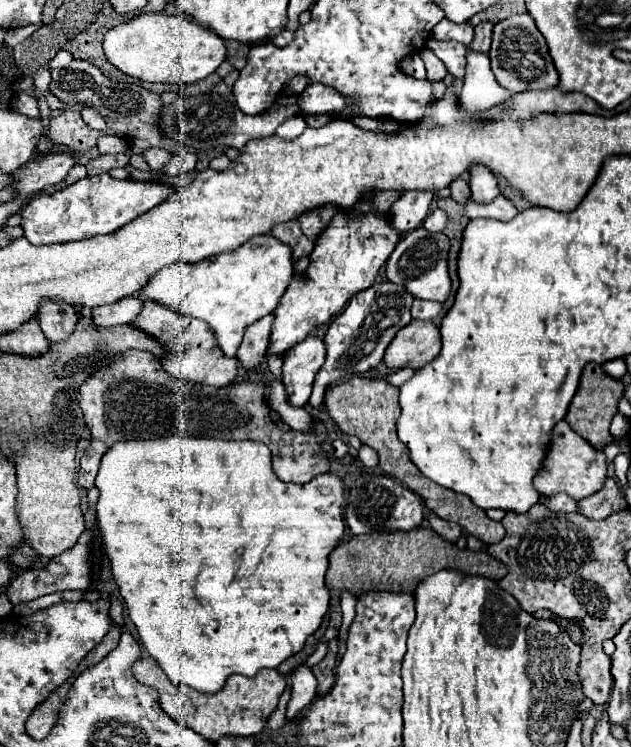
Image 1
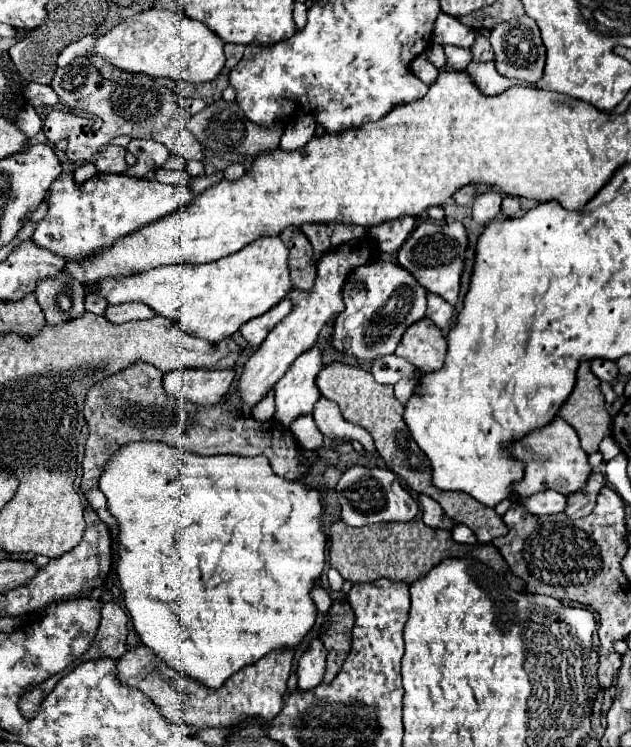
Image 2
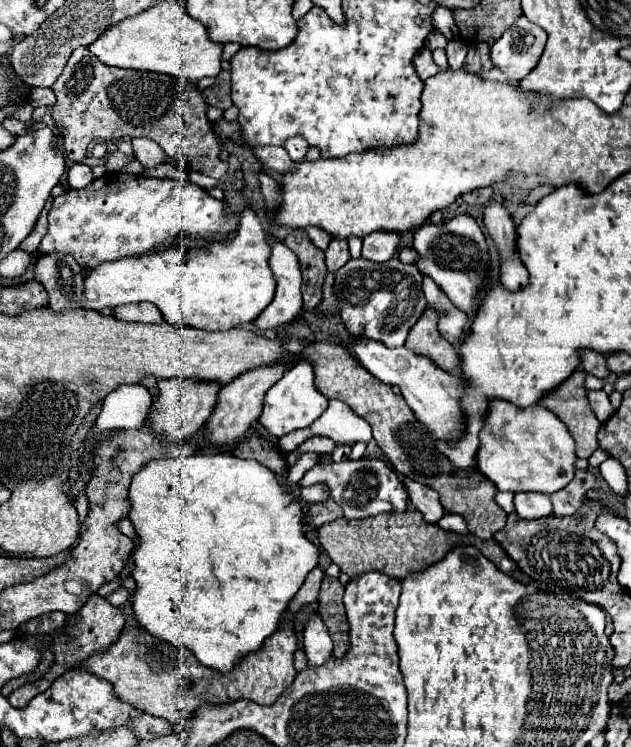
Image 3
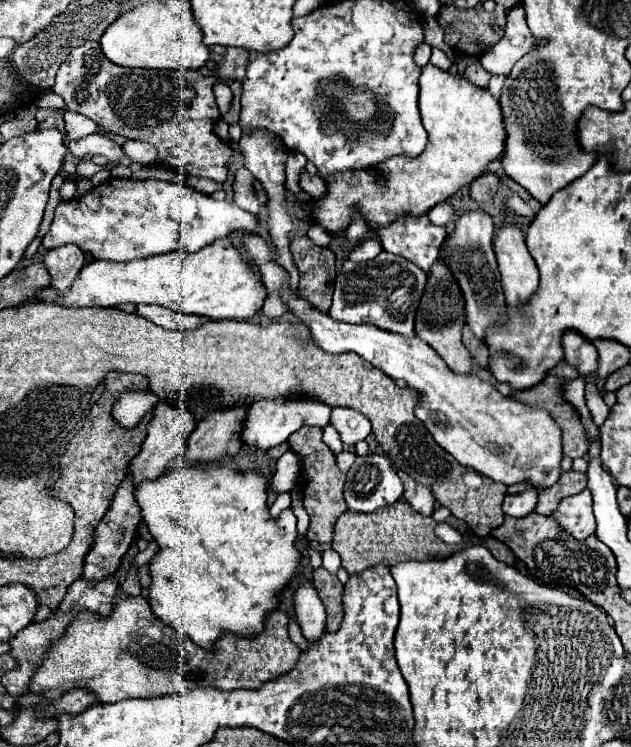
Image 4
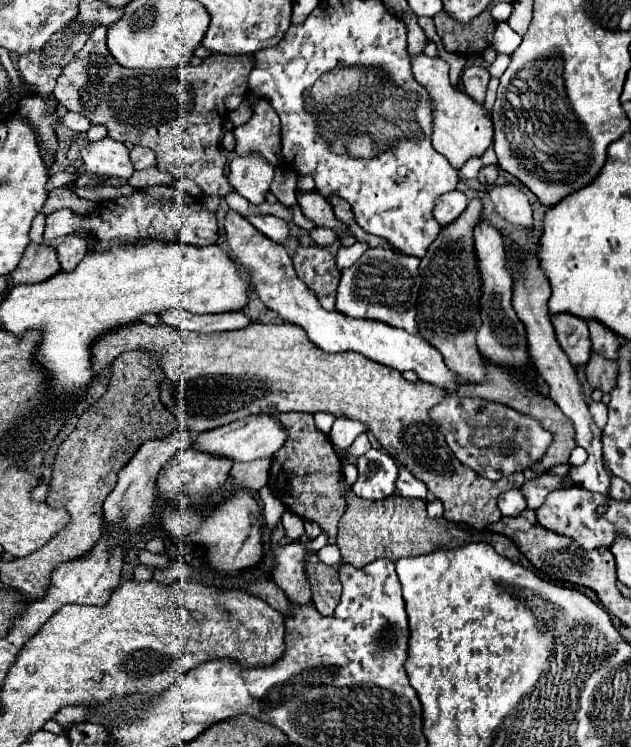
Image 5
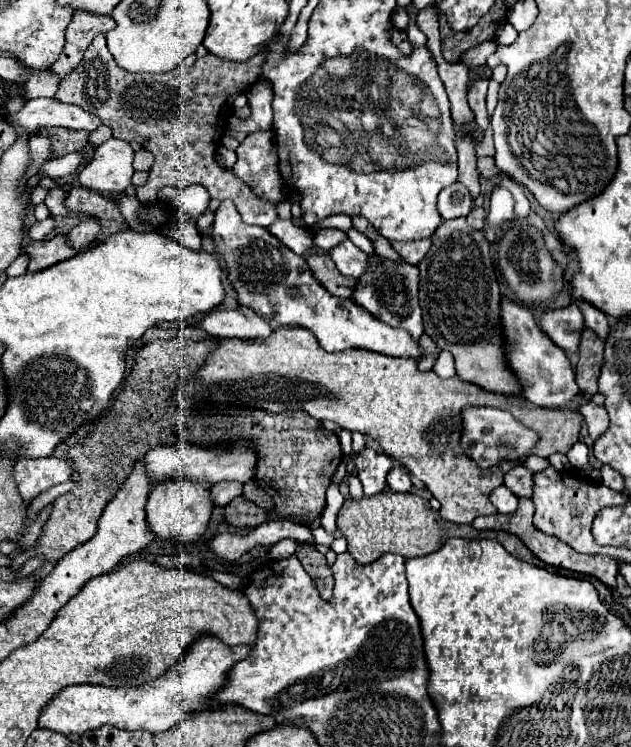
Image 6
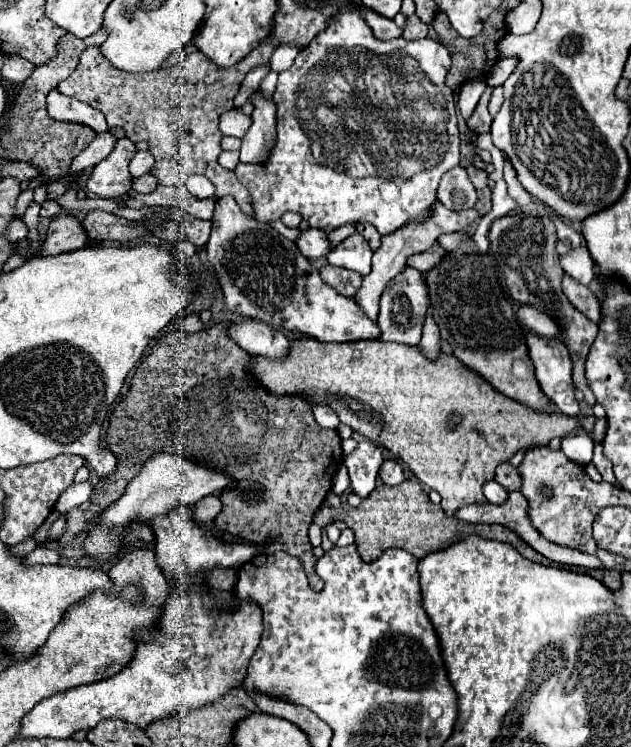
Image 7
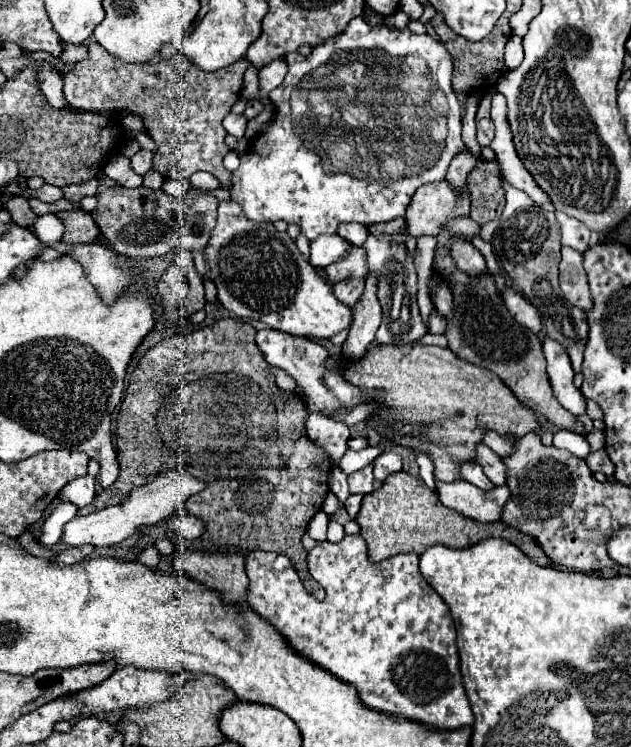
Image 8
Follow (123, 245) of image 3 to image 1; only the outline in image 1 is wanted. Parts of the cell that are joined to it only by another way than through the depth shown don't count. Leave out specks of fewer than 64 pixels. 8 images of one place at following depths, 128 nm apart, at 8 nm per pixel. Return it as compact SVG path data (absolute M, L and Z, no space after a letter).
M110 174L86 176L72 186L58 190L52 196L34 196L22 206L22 228L24 236L32 244L58 244L72 240L86 240L98 234L112 234L162 204L176 188L158 182L140 182L140 180L114 180Z

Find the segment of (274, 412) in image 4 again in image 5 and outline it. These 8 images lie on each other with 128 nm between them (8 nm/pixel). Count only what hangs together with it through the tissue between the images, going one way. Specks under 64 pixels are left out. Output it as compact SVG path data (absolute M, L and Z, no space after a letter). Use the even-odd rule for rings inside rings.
M318 412L318 414L314 414L314 420L316 420L318 430L322 430L324 434L328 434L328 432L330 432L330 428L332 428L334 416L332 416L332 414L324 414L324 412ZM254 414L254 416L246 416L242 420L230 422L222 428L202 432L194 442L194 448L202 450L202 452L216 454L216 456L232 458L234 462L252 462L252 460L258 460L258 458L274 456L274 452L284 442L286 442L286 428L272 414Z

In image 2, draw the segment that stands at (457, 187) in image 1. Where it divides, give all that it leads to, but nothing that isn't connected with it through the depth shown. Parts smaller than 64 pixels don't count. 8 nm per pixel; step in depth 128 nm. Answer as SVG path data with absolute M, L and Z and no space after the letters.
M464 186L458 194L454 194L454 200L456 200L456 204L466 204L466 206L472 206L474 196L476 196L474 186Z

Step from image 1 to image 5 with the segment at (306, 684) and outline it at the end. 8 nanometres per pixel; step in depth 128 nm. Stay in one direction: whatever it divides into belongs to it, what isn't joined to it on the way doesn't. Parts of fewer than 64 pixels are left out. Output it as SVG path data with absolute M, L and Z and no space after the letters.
M320 534L308 544L294 542L288 546L272 546L276 558L274 582L284 590L290 602L298 606L312 604L312 588L306 576L306 558L308 554L318 552L324 544L328 544L326 534Z

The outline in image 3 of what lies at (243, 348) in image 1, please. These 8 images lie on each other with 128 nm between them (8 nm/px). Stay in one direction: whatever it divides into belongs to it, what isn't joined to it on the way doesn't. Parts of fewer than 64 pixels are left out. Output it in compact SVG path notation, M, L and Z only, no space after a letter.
M272 234L272 256L270 256L270 268L276 278L276 296L268 304L268 308L254 320L254 326L258 330L270 330L280 324L292 322L298 312L302 310L302 276L298 270L298 258L290 254L288 246L280 238L274 238Z

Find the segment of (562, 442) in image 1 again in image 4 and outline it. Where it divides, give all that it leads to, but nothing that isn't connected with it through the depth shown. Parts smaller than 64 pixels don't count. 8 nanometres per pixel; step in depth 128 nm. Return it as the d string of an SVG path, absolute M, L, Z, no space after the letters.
M246 236L246 252L258 264L268 292L282 292L282 298L286 298L290 306L288 310L310 328L322 350L330 354L356 352L362 360L382 370L392 380L404 380L408 388L418 392L418 404L414 410L416 416L424 422L438 446L452 454L462 466L474 468L476 472L506 486L530 482L536 490L544 490L558 482L562 474L560 462L564 458L562 432L546 410L526 406L514 396L504 396L490 382L480 380L474 374L454 374L418 336L402 338L370 324L344 324L308 306L308 302L286 290L288 274L276 264L270 246L260 236Z

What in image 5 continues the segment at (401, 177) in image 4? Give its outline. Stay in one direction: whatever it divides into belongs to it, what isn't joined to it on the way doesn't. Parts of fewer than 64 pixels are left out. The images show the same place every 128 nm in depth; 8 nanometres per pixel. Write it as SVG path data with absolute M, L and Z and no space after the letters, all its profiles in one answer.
M426 54L412 56L412 74L428 90L432 98L432 146L442 152L454 170L460 170L466 160L482 156L494 142L494 128L484 104L474 102L466 92L454 88L448 80L448 66L442 58L430 58Z

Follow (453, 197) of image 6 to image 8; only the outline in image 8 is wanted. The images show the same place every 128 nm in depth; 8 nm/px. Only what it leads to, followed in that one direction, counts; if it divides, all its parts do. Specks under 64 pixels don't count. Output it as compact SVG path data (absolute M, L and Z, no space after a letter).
M466 148L450 162L448 172L446 172L446 182L452 190L462 190L462 182L466 182L470 170L476 166L478 158L472 156Z

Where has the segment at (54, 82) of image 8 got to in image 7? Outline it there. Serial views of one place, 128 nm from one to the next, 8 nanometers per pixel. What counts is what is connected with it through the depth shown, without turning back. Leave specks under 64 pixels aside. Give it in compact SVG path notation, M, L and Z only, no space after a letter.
M52 90L48 94L46 110L48 110L50 118L56 118L58 122L84 124L84 126L90 126L94 132L108 130L108 124L106 124L106 118L104 118L102 112L90 108L84 102L78 102L78 100L72 100L68 96L62 96L58 90Z

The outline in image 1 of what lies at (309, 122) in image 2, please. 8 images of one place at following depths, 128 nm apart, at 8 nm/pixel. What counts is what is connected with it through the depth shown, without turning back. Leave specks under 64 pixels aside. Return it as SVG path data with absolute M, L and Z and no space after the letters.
M294 116L294 118L286 120L286 122L276 130L276 136L286 138L286 140L292 140L292 138L300 136L304 130L306 130L306 120L304 120L304 118Z

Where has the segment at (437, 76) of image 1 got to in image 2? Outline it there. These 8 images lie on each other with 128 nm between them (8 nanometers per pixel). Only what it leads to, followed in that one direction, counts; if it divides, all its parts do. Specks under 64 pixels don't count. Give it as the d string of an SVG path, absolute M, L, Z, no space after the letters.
M430 44L428 52L426 52L426 58L428 58L428 62L432 62L440 70L446 66L446 58L444 58L444 52L442 52L440 44Z

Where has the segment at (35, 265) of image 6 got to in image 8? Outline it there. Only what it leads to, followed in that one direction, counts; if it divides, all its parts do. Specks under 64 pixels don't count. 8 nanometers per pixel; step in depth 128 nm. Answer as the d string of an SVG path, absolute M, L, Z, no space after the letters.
M68 210L56 214L60 222L64 224L62 242L64 244L82 244L82 242L94 242L98 238L98 226L84 210Z

